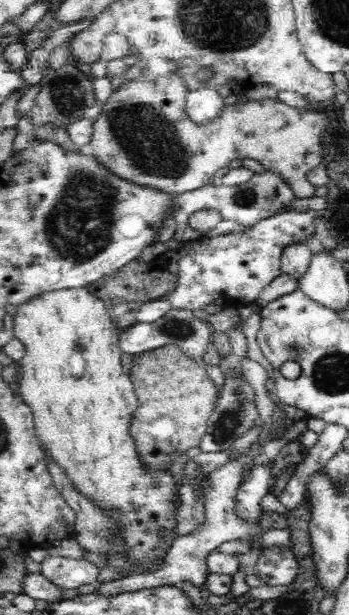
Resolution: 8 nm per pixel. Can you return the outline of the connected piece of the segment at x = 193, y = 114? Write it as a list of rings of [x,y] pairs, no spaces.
[[[201,84],[199,91],[193,91],[186,96],[186,114],[195,123],[213,119],[223,111],[223,107],[223,98],[209,84]]]

